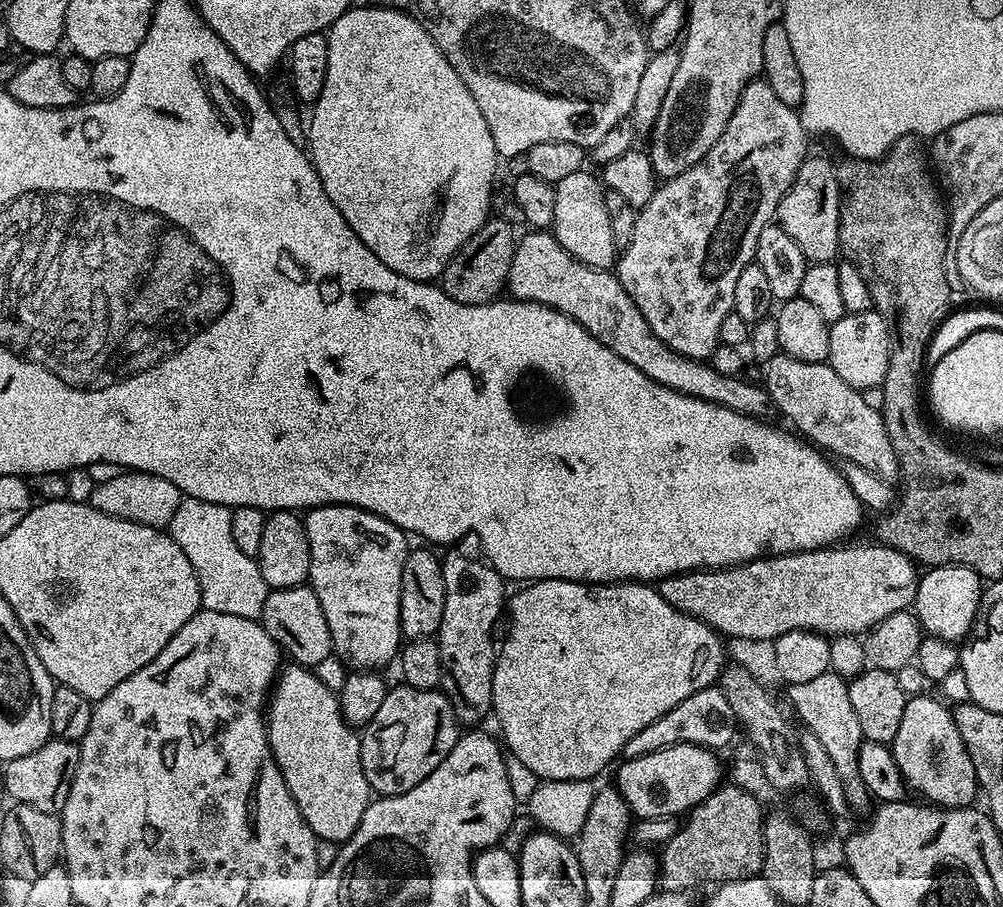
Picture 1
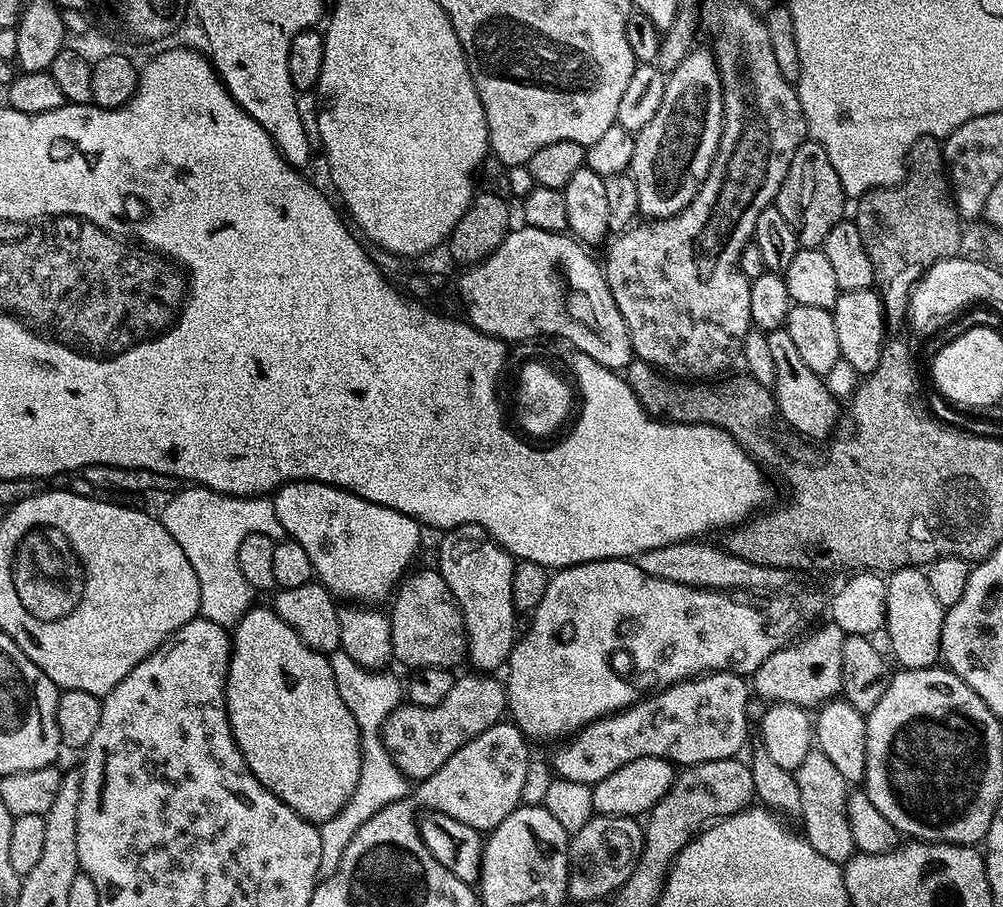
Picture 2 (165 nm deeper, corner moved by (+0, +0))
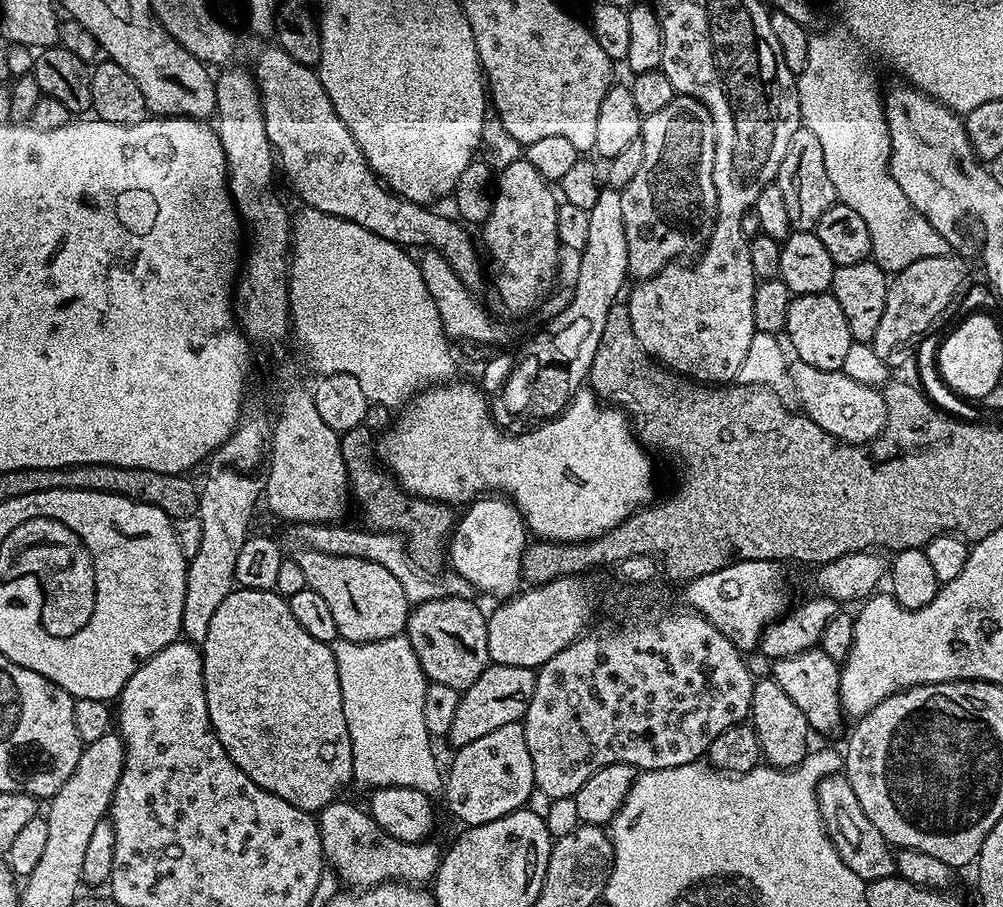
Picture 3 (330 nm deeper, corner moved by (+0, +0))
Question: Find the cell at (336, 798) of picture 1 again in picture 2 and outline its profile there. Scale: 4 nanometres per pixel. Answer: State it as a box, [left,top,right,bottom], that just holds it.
[224,606,362,826]

